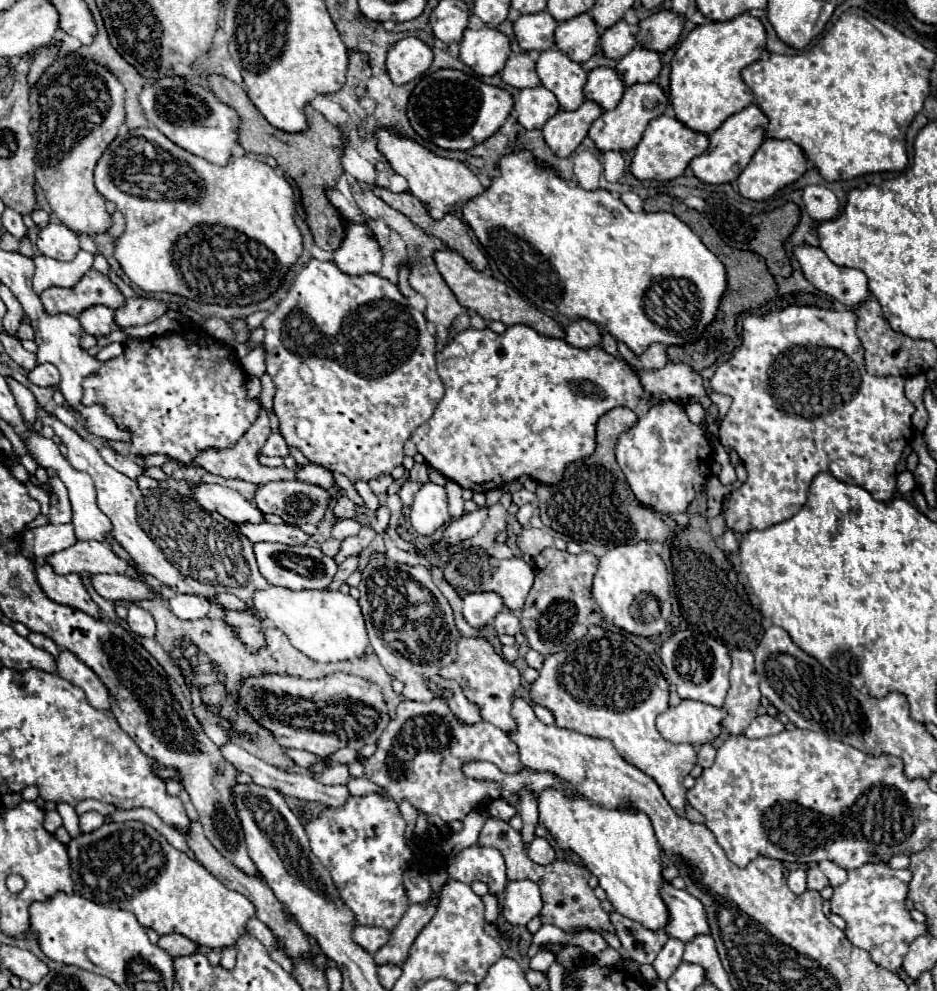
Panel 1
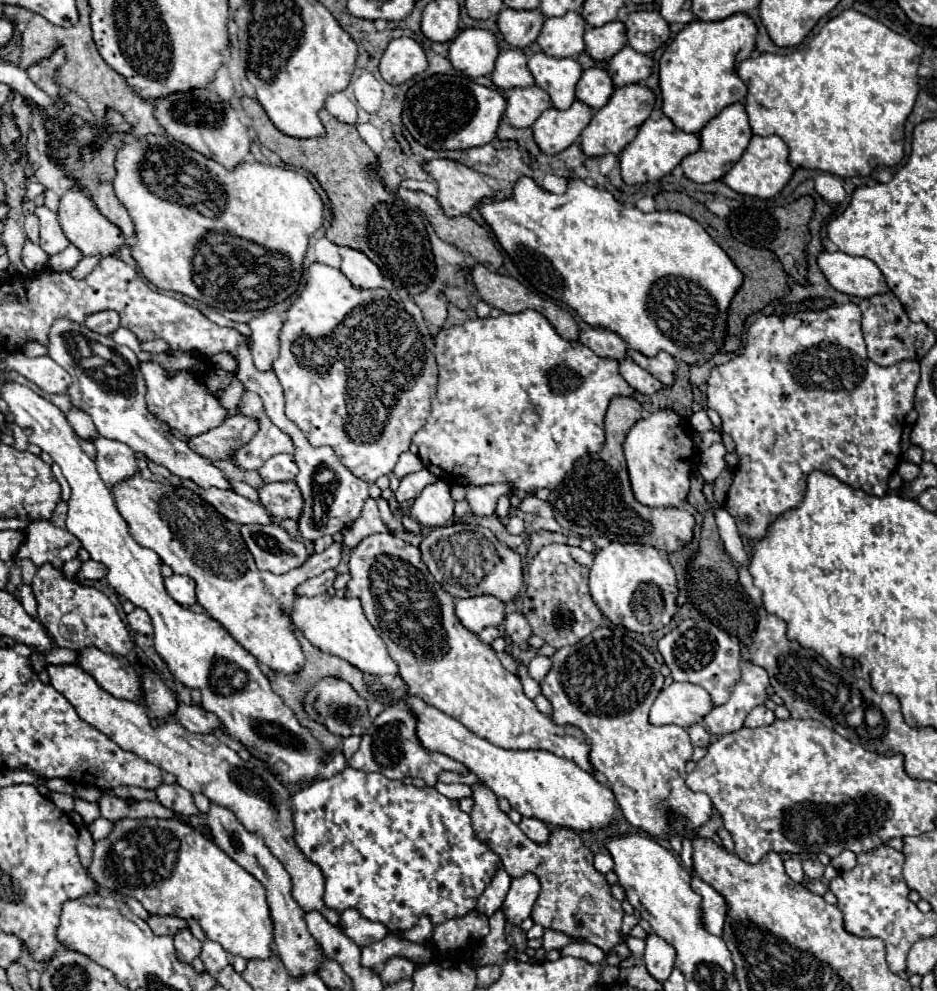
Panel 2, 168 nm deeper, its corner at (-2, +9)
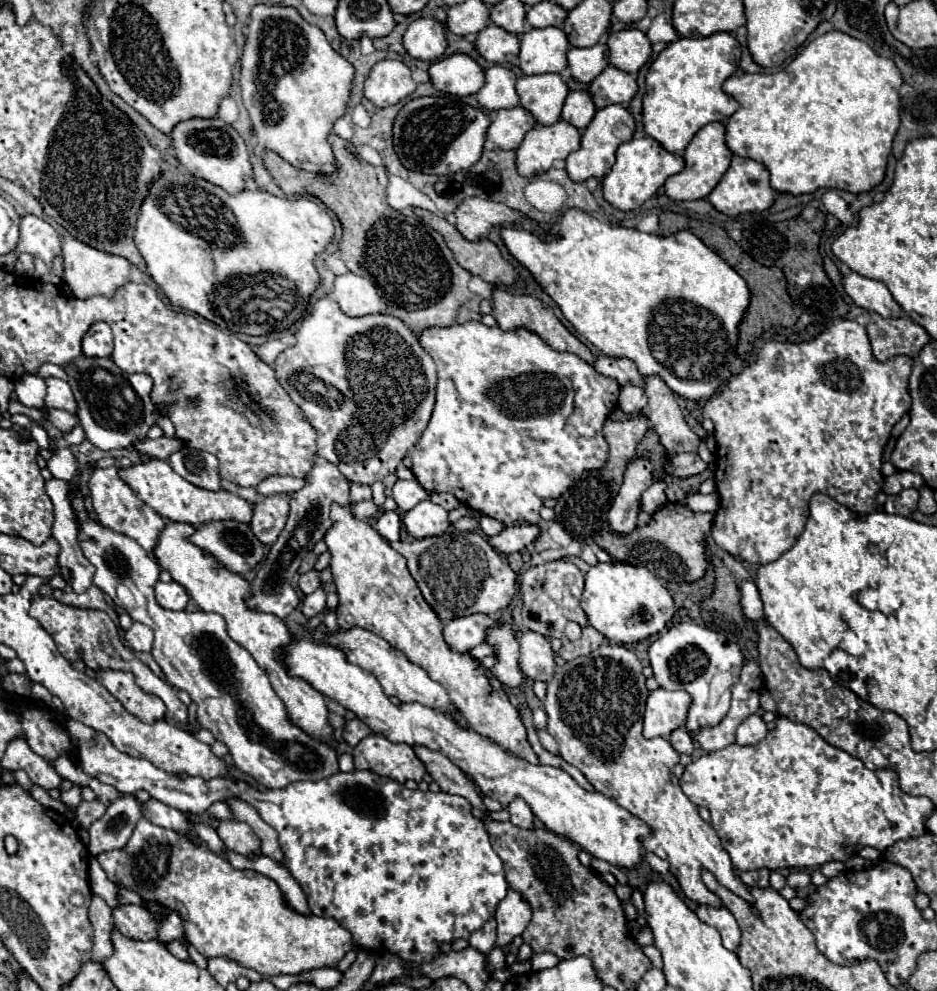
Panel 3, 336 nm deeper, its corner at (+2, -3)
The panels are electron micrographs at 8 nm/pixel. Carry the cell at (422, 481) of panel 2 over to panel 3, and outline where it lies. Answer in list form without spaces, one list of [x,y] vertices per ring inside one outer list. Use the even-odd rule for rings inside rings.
[[[384,511],[376,521],[376,531],[390,543],[400,539],[400,517],[396,511]]]

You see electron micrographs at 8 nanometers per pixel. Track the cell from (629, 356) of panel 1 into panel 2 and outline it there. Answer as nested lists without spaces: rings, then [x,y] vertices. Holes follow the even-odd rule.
[[[628,349],[628,355],[642,367],[642,369],[646,369],[646,371],[650,371],[654,377],[658,377],[666,387],[670,387],[672,385],[672,381],[674,381],[674,369],[676,369],[676,359],[674,357],[670,357],[670,353],[666,353],[666,351],[660,351],[656,357],[646,357],[646,355],[642,355],[642,353],[638,353],[638,351],[634,351],[634,349]]]

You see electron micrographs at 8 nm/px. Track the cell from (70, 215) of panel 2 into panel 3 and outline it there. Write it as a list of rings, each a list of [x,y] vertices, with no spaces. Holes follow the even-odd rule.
[[[64,237],[62,239],[62,257],[64,257],[64,283],[72,289],[72,293],[76,297],[114,297],[114,293],[126,285],[126,281],[130,281],[130,263],[124,257],[116,257],[116,255],[108,255],[102,253],[94,247],[88,247],[80,241],[76,241],[74,237]]]

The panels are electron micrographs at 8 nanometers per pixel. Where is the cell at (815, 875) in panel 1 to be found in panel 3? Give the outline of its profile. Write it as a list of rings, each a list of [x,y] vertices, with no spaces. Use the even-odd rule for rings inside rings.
[[[792,871],[786,877],[786,885],[792,889],[806,889],[806,887],[810,887],[810,875],[804,871]]]

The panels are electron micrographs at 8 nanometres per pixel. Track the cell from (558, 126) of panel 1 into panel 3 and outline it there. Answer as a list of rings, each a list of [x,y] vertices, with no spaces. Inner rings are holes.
[[[558,121],[550,127],[536,125],[516,149],[516,169],[522,177],[538,177],[548,171],[554,161],[564,161],[578,147],[580,131],[570,123]]]

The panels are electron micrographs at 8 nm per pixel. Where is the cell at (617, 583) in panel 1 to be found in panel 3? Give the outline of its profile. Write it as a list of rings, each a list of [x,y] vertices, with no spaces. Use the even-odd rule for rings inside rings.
[[[620,561],[590,567],[580,607],[596,631],[600,631],[608,641],[620,645],[638,643],[646,637],[662,633],[674,615],[674,601],[662,587],[660,579],[646,567],[634,567]]]

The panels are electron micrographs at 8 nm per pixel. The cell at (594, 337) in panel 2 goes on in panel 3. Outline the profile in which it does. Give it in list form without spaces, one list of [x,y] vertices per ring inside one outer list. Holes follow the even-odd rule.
[[[602,355],[596,359],[594,369],[604,377],[616,379],[620,387],[624,387],[624,385],[644,387],[644,377],[640,375],[638,367],[630,359],[614,359],[614,357]]]

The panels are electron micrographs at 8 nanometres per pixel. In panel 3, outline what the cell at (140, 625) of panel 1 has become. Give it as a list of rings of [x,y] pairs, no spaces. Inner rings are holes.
[[[134,621],[124,637],[134,651],[150,651],[152,649],[152,629],[148,625]]]

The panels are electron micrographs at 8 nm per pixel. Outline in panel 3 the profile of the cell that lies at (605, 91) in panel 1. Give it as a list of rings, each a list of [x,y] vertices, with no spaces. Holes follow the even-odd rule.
[[[572,91],[568,93],[564,107],[562,107],[562,121],[574,125],[576,129],[584,129],[596,113],[596,107],[592,103],[592,97],[588,91]]]

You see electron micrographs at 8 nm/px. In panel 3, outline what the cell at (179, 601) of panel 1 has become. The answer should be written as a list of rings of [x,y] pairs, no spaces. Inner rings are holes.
[[[158,581],[156,587],[154,587],[154,593],[156,593],[158,605],[164,607],[164,609],[180,611],[180,609],[184,609],[186,603],[188,603],[188,593],[186,593],[186,589],[180,587],[176,581],[168,581],[168,583]]]

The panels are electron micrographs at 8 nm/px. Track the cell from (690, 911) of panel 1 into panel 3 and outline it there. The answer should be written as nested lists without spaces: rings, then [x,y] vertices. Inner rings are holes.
[[[700,905],[696,915],[702,923],[708,923],[708,925],[712,925],[720,931],[722,943],[724,943],[726,949],[730,949],[730,951],[738,949],[738,945],[740,945],[740,927],[738,927],[734,915],[728,913],[728,909],[716,909],[716,907]]]

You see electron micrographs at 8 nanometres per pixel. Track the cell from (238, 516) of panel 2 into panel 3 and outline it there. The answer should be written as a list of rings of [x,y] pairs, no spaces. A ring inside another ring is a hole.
[[[150,459],[150,461],[134,463],[130,467],[118,469],[118,477],[126,485],[132,487],[132,491],[136,493],[136,497],[142,503],[152,507],[160,517],[166,517],[174,523],[190,523],[196,527],[196,525],[202,525],[202,523],[214,521],[214,519],[236,519],[242,523],[248,523],[252,519],[252,507],[242,497],[238,497],[236,493],[224,491],[224,489],[206,491],[202,487],[196,487],[190,481],[186,481],[184,477],[180,477],[178,473],[174,473],[172,467],[168,465],[168,461]]]

